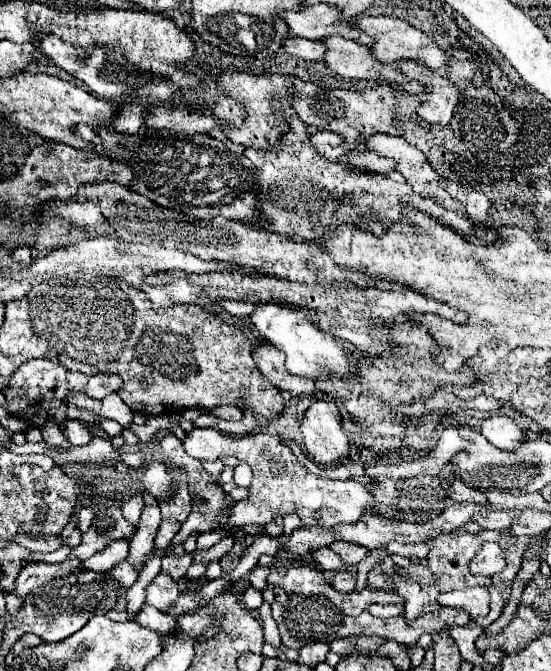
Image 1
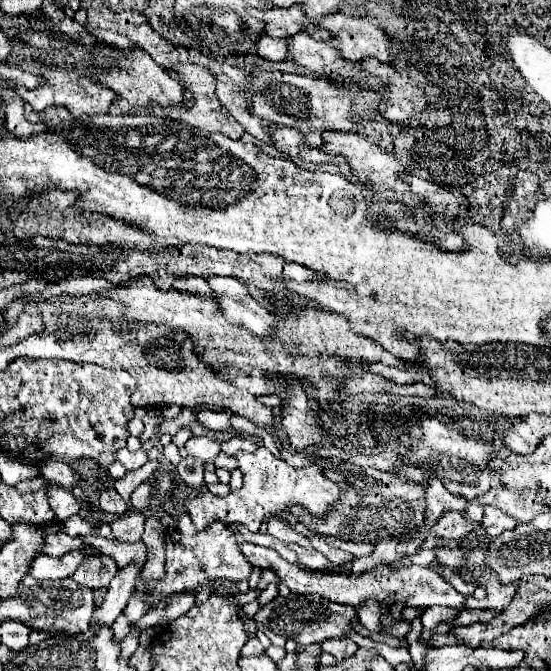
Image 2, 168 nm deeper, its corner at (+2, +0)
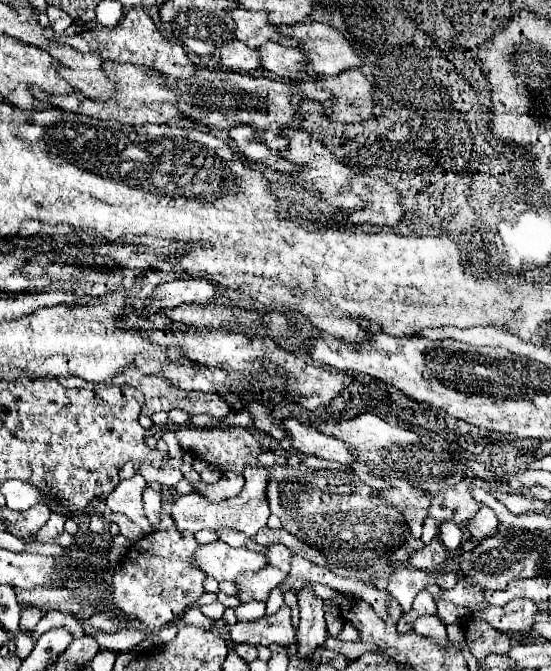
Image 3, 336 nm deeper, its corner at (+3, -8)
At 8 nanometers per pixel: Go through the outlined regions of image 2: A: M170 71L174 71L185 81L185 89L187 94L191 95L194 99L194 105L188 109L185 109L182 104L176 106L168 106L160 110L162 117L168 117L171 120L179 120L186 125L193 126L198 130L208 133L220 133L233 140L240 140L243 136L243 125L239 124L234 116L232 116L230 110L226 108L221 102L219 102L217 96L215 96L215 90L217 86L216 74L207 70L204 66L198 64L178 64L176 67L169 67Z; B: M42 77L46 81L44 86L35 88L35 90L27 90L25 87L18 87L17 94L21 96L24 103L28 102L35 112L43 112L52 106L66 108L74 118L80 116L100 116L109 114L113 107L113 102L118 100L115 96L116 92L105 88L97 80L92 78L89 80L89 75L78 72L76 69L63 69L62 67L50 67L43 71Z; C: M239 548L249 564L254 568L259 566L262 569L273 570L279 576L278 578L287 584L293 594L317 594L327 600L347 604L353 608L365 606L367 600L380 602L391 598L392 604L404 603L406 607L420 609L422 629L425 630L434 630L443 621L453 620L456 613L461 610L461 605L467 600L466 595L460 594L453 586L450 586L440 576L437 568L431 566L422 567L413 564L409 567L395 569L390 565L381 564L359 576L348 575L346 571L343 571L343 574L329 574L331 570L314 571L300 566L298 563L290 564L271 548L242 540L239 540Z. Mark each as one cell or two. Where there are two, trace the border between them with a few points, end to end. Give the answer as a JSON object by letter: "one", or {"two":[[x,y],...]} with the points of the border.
{"A":"one","B":"one","C":{"two":[[460,609],[448,605],[436,605],[421,610]]}}

